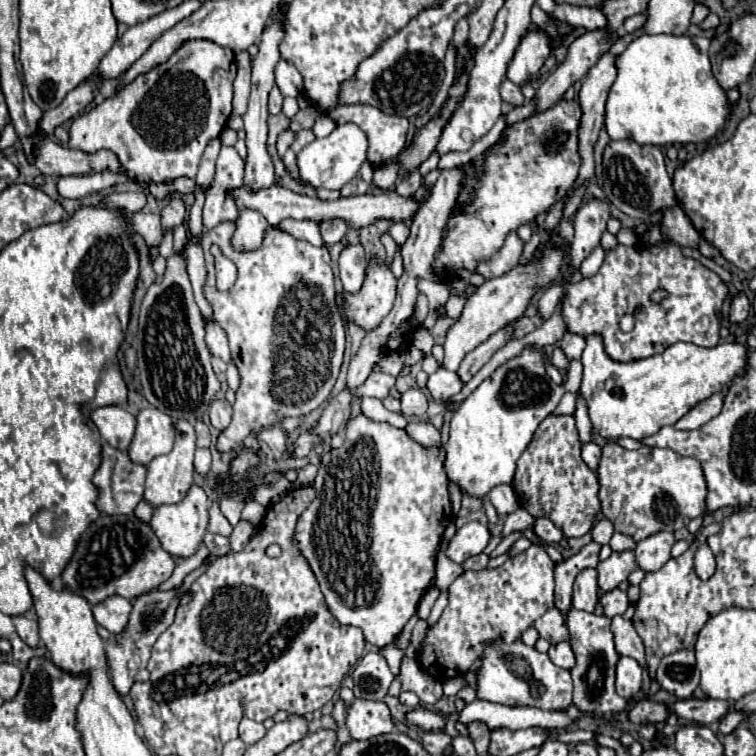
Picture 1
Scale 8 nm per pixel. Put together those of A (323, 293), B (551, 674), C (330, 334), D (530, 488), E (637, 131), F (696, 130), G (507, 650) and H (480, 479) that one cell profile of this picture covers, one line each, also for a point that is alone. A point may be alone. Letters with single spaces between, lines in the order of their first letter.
A C
B G
D
E F
H

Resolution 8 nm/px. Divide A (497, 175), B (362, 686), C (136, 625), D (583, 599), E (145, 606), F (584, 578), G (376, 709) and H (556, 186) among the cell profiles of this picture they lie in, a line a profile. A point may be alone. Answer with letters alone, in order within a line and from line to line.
A H
B
C E
D F
G

